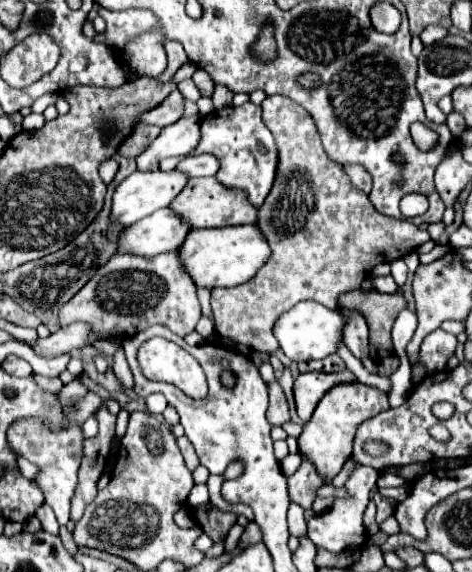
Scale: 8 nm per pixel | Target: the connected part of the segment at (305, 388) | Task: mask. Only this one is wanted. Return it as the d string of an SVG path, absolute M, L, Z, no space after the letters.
M347 369L341 373L319 373L319 371L301 373L293 383L297 415L303 421L309 421L319 399L329 391L329 387L343 383L343 381L353 381L353 379L355 379L355 375L349 373Z

